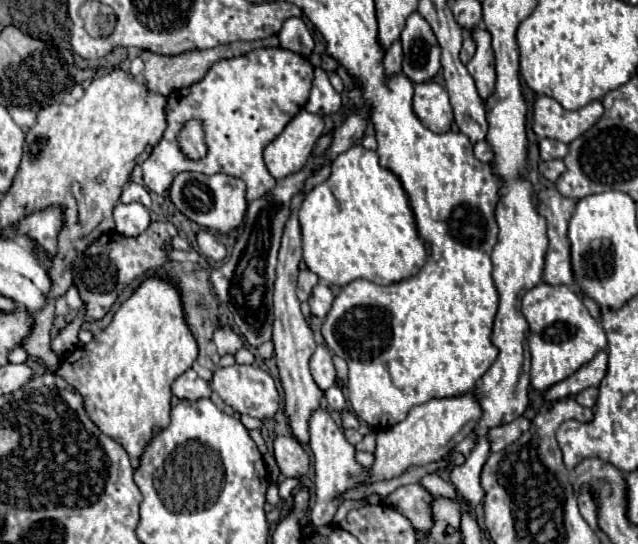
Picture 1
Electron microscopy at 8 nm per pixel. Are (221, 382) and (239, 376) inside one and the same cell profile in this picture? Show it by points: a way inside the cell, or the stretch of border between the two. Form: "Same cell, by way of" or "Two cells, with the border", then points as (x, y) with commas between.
Same cell, by way of (230, 376)

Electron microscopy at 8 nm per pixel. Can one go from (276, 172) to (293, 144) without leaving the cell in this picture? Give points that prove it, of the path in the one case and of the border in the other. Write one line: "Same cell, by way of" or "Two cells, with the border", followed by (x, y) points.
Same cell, by way of (282, 170)

